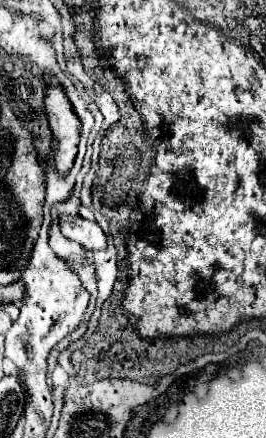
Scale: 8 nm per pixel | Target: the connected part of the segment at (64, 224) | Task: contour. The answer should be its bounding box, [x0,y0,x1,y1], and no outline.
[59,214,107,250]

